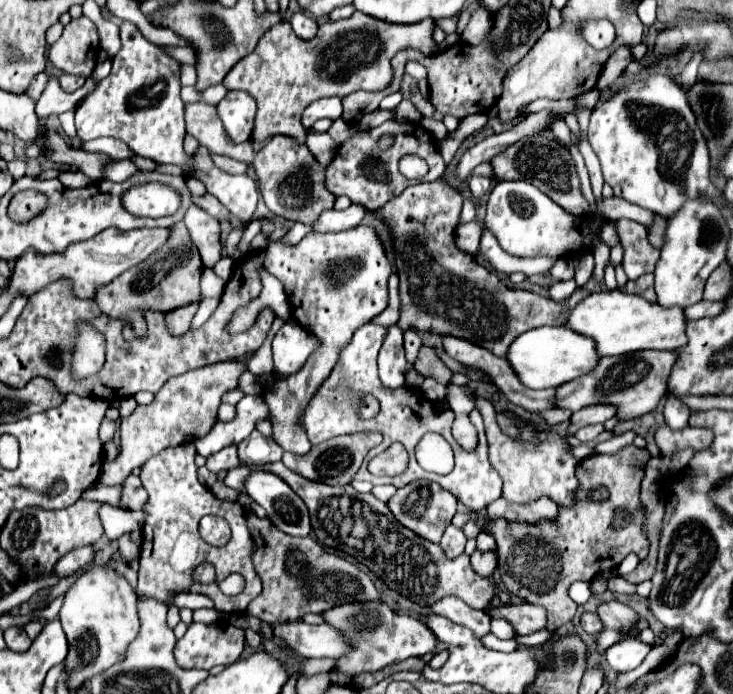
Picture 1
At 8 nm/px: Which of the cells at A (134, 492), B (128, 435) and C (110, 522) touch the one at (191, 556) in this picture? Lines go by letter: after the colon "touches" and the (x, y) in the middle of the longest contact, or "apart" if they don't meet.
A: touches (142, 489)
B: touches (167, 448)
C: touches (143, 520)

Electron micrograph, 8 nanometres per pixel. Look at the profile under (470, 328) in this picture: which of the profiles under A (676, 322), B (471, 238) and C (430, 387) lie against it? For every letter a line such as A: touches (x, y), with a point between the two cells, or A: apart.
A: touches (573, 307)
B: touches (458, 246)
C: apart

